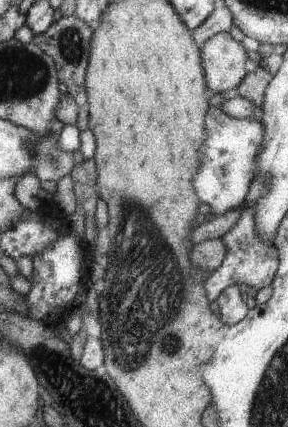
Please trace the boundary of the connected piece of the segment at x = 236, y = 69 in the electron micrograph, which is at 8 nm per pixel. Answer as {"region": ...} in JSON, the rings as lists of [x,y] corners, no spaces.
{"region":[[[228,31],[210,36],[203,43],[202,66],[206,70],[207,86],[215,93],[230,92],[247,74],[245,50]]]}

